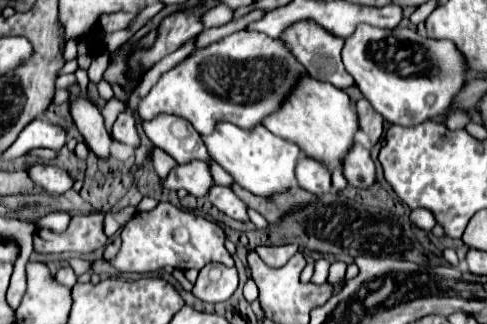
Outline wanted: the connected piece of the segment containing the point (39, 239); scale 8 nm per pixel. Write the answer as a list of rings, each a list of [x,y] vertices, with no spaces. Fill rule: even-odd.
[[[103,212],[77,214],[71,218],[65,232],[53,232],[49,228],[41,228],[35,232],[33,242],[37,252],[77,252],[89,254],[107,244],[107,236],[103,232]]]

